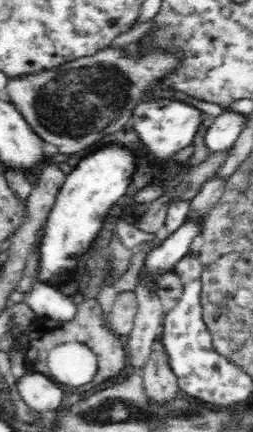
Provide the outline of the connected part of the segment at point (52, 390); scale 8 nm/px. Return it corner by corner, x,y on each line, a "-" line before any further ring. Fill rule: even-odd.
27,372
16,382
21,398
32,410
48,415
60,409
65,398
61,385
42,373

